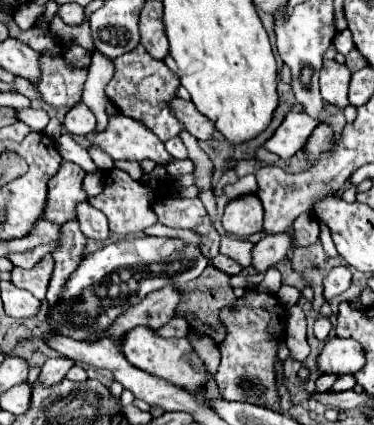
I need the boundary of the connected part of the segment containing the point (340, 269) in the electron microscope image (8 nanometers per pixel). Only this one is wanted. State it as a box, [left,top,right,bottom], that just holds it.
[324,266,352,302]

